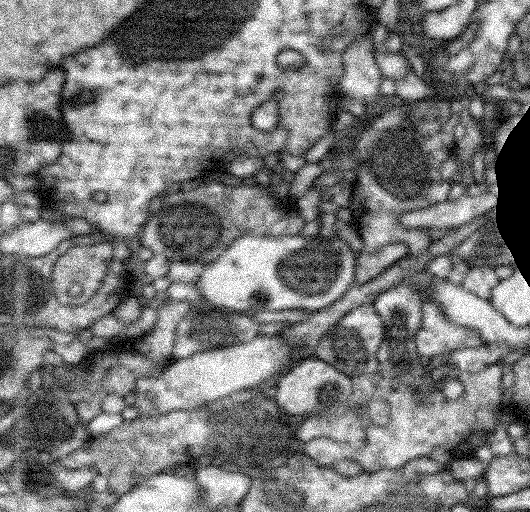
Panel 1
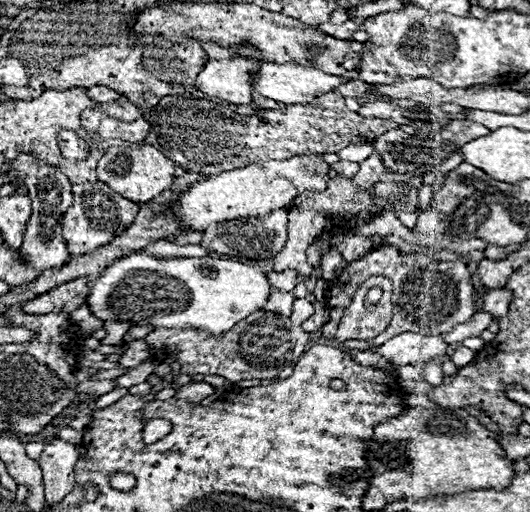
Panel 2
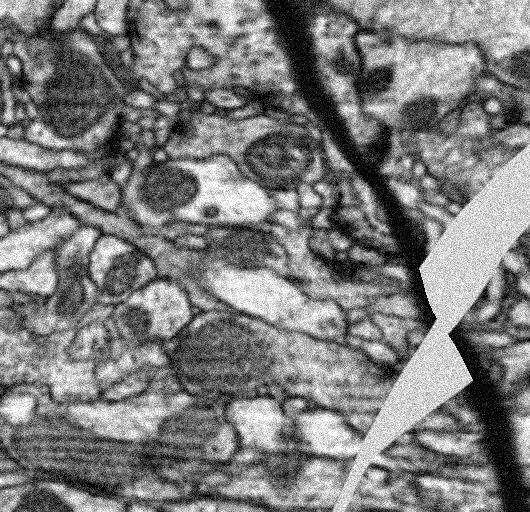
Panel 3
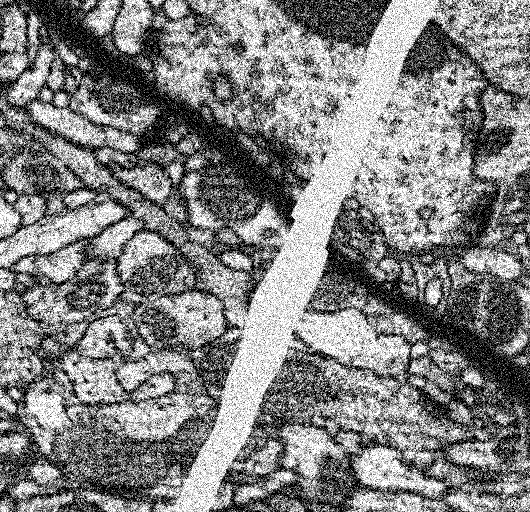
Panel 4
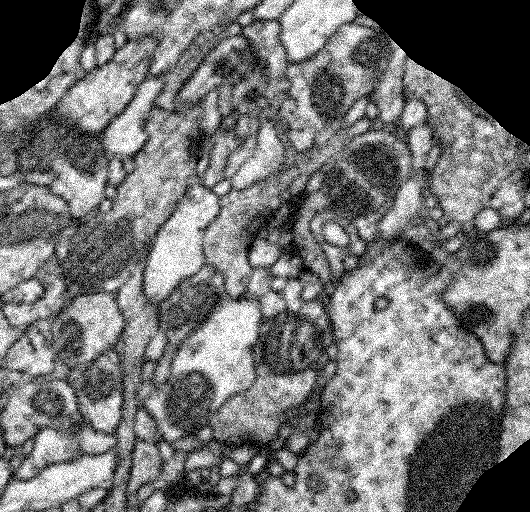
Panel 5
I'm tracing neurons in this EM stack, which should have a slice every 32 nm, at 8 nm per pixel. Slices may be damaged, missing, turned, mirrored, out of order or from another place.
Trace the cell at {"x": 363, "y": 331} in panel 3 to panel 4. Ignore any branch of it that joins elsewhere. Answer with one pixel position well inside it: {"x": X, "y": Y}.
{"x": 424, "y": 367}

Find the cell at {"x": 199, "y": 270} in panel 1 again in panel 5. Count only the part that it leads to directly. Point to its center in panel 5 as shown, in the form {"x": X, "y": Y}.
{"x": 272, "y": 303}

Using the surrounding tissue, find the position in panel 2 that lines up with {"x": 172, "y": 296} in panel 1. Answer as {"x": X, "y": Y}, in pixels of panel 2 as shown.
{"x": 290, "y": 277}

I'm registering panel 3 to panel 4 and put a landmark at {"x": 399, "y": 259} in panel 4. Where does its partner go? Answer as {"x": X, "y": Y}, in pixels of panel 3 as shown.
{"x": 339, "y": 181}

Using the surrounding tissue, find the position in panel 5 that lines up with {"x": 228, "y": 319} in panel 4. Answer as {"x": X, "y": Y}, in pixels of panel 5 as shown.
{"x": 118, "y": 300}

